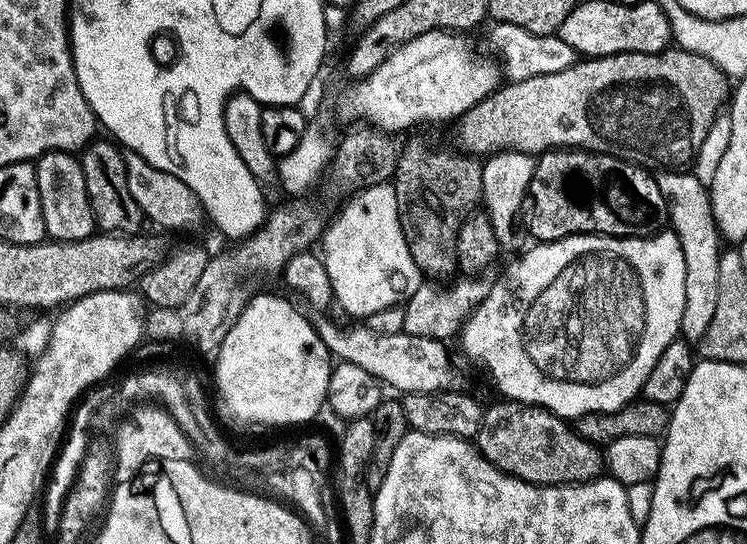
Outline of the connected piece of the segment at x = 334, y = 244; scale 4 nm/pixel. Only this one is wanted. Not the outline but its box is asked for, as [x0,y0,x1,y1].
[322,183,422,318]

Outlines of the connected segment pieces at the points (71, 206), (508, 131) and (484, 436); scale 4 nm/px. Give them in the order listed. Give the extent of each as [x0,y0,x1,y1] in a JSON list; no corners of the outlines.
[[35,152,97,240],[455,46,730,166],[474,403,605,486]]

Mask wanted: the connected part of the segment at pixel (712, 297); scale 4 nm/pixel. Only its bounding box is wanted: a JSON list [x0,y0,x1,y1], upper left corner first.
[655,170,722,342]

